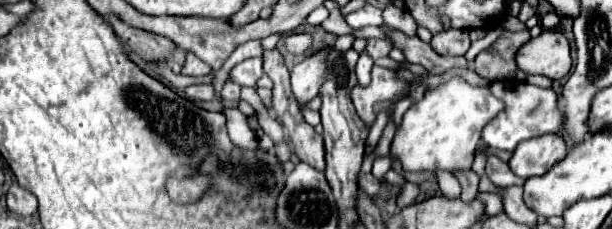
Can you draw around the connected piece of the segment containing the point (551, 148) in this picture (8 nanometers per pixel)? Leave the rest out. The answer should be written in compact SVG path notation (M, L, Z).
M543 135L523 141L509 161L515 175L527 179L547 173L555 163L567 155L567 145L561 135Z

